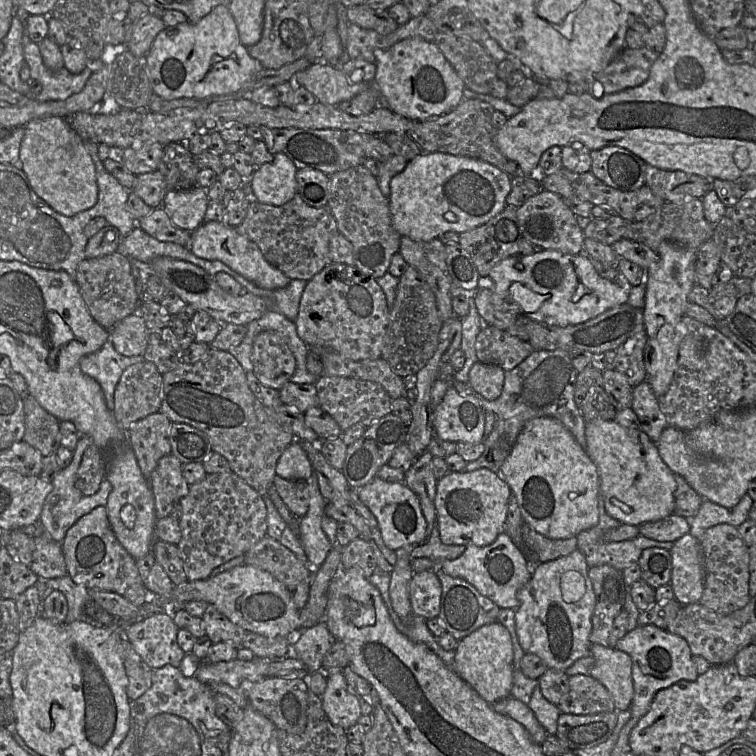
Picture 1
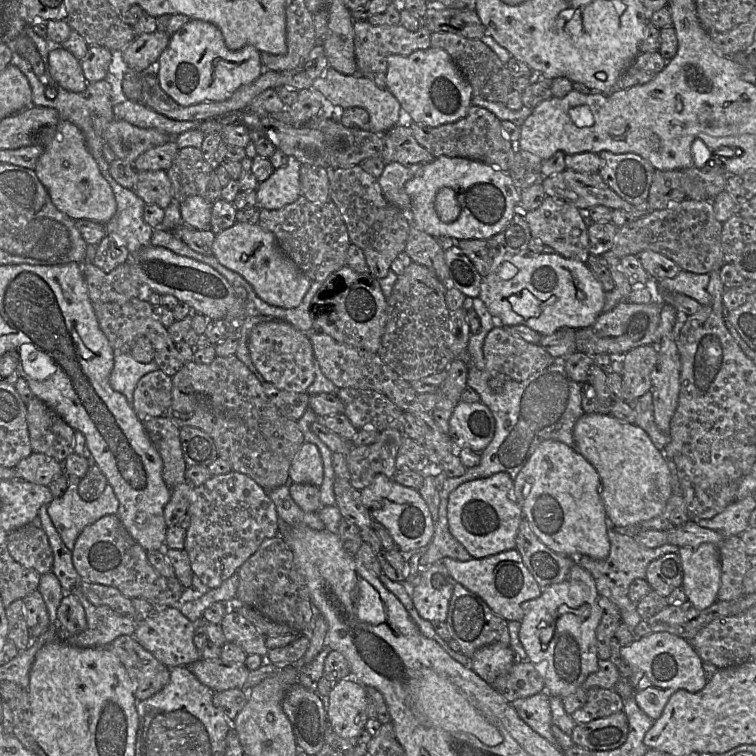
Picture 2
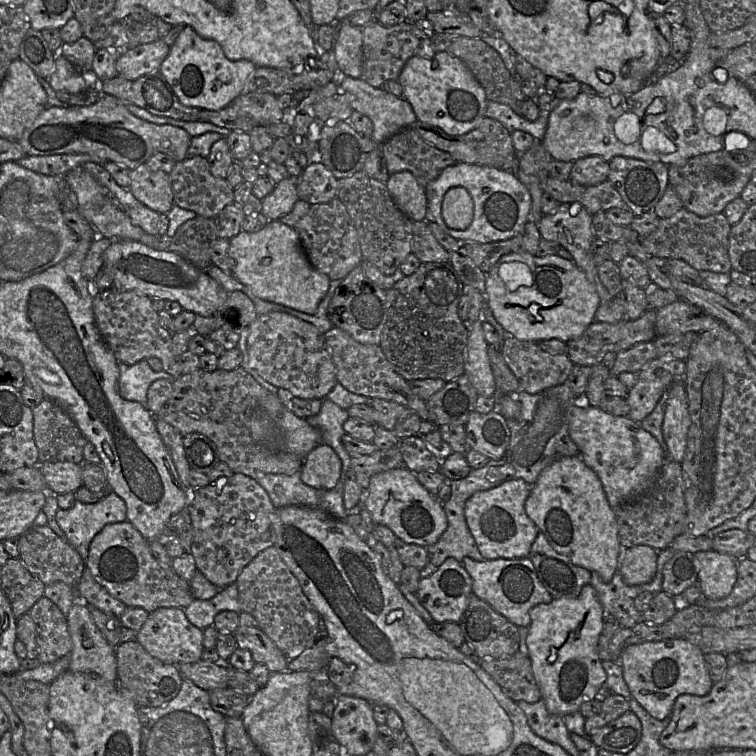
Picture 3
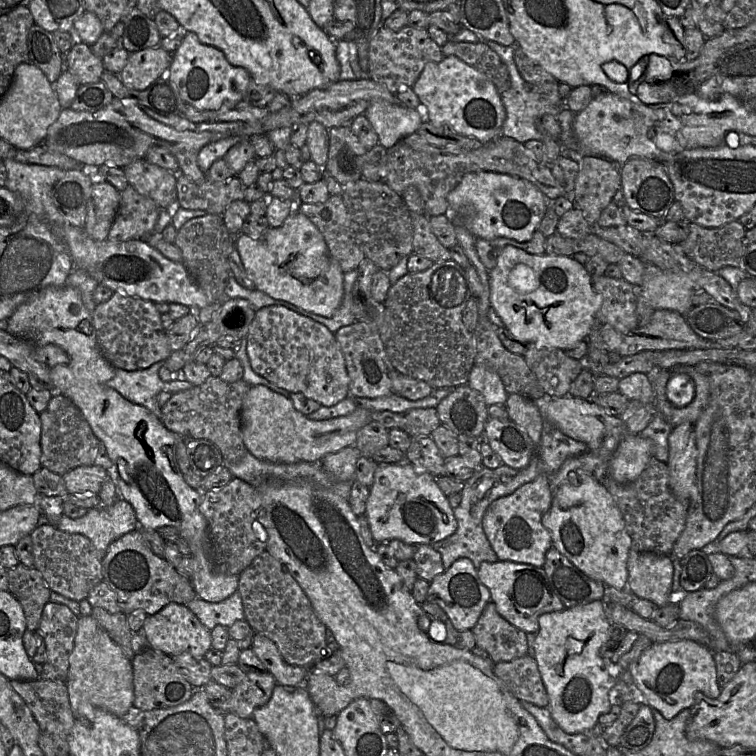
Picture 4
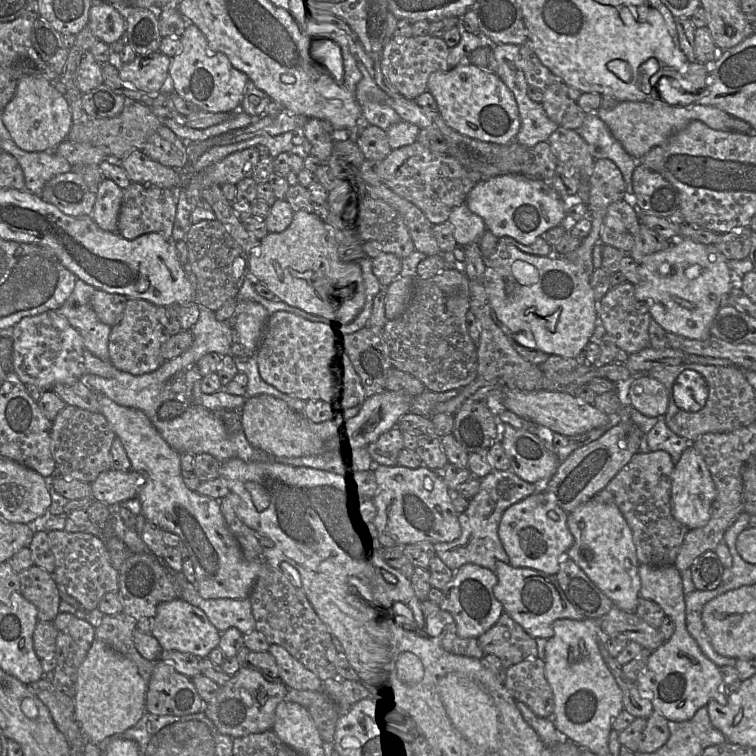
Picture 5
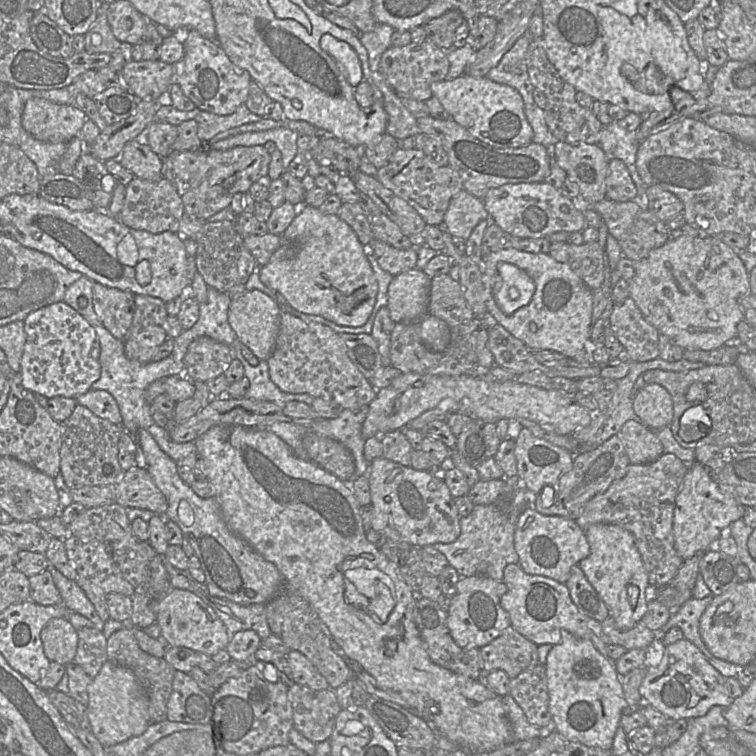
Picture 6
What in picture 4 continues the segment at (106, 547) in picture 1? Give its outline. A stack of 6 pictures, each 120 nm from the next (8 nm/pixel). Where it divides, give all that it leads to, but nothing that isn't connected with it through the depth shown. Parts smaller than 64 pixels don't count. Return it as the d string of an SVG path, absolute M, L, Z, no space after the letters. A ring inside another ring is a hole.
M138 529L128 532L115 540L107 549L102 559L103 581L115 592L117 602L126 615L135 612L144 612L153 615L170 603L184 604L197 597L191 579L180 574L175 567L163 557L155 555L146 545Z

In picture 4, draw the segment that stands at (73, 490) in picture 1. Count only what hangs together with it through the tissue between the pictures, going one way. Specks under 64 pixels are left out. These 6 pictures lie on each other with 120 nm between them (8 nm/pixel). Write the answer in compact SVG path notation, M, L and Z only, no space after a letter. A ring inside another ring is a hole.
M121 498L111 506L101 505L88 509L81 518L73 519L63 514L56 526L61 531L86 536L102 556L111 543L138 527L132 505Z

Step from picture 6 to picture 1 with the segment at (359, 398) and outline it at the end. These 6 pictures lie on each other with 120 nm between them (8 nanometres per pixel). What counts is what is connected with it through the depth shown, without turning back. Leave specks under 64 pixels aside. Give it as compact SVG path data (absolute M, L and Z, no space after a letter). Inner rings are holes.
M272 330L262 331L253 341L253 373L265 386L282 389L296 370L296 359L286 338Z

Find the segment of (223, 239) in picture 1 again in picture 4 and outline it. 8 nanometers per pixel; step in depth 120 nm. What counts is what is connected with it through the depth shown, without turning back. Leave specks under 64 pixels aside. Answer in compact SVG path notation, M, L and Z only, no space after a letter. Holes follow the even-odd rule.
M292 212L280 227L269 227L259 237L241 232L235 236L235 247L257 290L323 317L331 317L341 306L344 272L329 255L320 231L304 214Z

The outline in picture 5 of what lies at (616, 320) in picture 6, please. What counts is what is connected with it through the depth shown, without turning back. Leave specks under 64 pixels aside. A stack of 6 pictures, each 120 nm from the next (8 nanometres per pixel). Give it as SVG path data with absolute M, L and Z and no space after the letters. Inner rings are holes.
M629 281L612 286L601 298L598 302L598 318L599 322L603 324L606 334L611 335L617 347L628 354L650 346L649 324L652 317L646 305L636 298L635 286Z

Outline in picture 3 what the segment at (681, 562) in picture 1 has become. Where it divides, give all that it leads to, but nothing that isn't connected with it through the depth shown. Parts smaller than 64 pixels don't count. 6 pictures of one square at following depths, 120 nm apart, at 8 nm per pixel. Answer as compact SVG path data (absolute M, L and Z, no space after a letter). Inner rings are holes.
M714 550L694 553L698 562L698 581L703 597L727 597L737 580L736 560L726 553Z

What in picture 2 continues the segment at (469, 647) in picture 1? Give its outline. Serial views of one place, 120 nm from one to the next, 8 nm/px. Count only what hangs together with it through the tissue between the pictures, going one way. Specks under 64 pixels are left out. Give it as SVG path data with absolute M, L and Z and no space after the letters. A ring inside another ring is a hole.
M494 643L480 648L471 656L470 668L492 685L499 675L509 670L514 661L515 655L510 646Z

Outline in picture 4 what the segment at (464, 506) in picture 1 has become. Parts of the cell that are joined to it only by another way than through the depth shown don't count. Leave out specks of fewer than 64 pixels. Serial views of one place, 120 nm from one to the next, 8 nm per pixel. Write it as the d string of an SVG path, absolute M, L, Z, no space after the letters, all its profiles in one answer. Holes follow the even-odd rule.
M540 473L535 480L490 504L484 514L482 526L498 560L543 567L546 552L553 543L550 532L542 524L542 516L550 509L552 498L550 475Z

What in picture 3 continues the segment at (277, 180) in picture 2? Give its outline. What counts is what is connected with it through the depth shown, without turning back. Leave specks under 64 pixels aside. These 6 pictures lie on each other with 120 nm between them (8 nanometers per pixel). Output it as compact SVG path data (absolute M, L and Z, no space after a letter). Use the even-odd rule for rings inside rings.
M292 176L276 183L273 191L261 200L261 213L269 221L279 220L282 216L288 214L299 199L297 185L298 178Z

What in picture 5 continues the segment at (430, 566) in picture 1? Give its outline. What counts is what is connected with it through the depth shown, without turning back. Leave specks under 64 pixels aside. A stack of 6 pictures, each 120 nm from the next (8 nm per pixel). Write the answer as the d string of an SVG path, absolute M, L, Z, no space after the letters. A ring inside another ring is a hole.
M501 561L496 563L494 573L497 576L497 583L493 588L494 596L502 604L504 612L533 638L551 638L554 635L553 623L557 619L586 618L568 601L556 575L514 567Z

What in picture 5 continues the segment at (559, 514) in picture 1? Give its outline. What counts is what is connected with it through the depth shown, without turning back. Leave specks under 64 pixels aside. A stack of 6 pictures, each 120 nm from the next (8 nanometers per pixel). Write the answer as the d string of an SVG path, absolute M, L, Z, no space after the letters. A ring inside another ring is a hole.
M593 498L568 513L567 525L574 538L567 556L616 606L626 612L635 612L641 588L640 562L632 530L618 506Z

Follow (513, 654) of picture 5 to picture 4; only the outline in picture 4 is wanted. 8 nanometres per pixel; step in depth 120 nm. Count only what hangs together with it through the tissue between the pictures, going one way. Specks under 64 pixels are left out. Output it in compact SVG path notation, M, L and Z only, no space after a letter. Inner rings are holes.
M490 602L471 630L476 647L483 649L492 662L507 662L527 655L527 634L503 618Z

